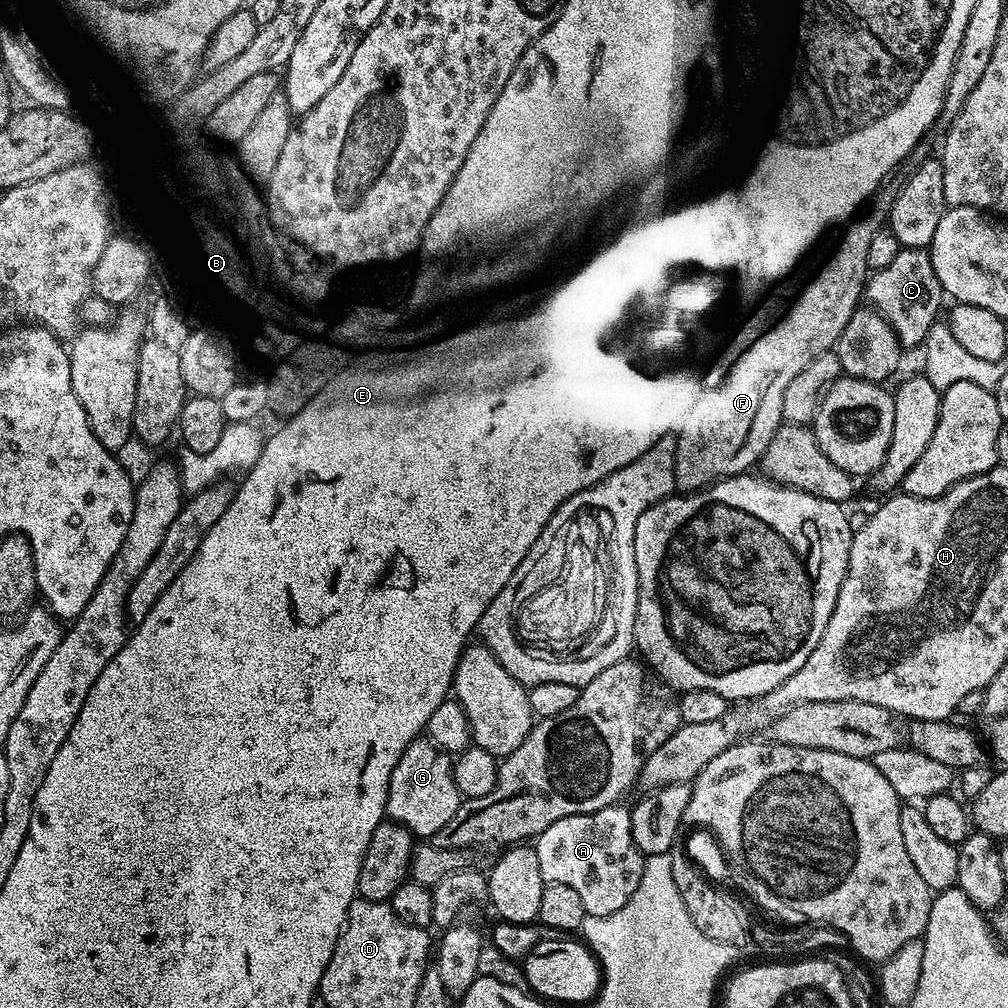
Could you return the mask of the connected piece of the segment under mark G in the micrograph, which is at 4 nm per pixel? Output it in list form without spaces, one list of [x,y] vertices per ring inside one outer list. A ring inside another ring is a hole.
[[[417,738],[398,758],[394,774],[390,774],[388,797],[384,811],[387,819],[409,830],[416,838],[434,838],[458,810],[461,794],[454,786],[453,757],[436,748],[426,738]]]

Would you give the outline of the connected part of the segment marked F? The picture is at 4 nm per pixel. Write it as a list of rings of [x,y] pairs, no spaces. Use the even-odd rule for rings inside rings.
[[[880,224],[858,225],[841,242],[836,257],[817,276],[816,281],[801,294],[796,305],[785,314],[784,320],[777,319],[764,335],[754,341],[736,359],[736,363],[725,376],[723,384],[707,397],[706,403],[695,421],[696,429],[674,448],[675,487],[681,493],[696,494],[701,490],[708,490],[725,478],[751,473],[755,469],[752,467],[755,464],[757,467],[763,461],[764,454],[771,447],[772,439],[776,437],[780,425],[785,423],[784,399],[791,390],[792,384],[821,356],[829,355],[836,343],[839,345],[845,339],[844,331],[851,326],[852,319],[855,318],[856,311],[860,308],[860,300],[862,304],[865,299],[868,278],[874,268],[874,253],[881,243],[879,240],[883,232],[886,232],[885,225],[884,228]]]

